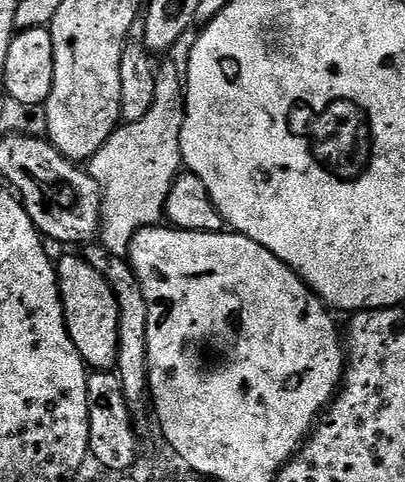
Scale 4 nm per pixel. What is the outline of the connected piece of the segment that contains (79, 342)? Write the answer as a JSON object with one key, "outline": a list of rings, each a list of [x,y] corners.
{"outline":[[[81,254],[66,255],[62,260],[57,260],[56,272],[58,293],[72,345],[76,345],[87,368],[111,370],[118,362],[118,310],[108,281],[104,281],[104,277],[100,277],[100,273],[96,273],[96,269],[92,269]]]}

